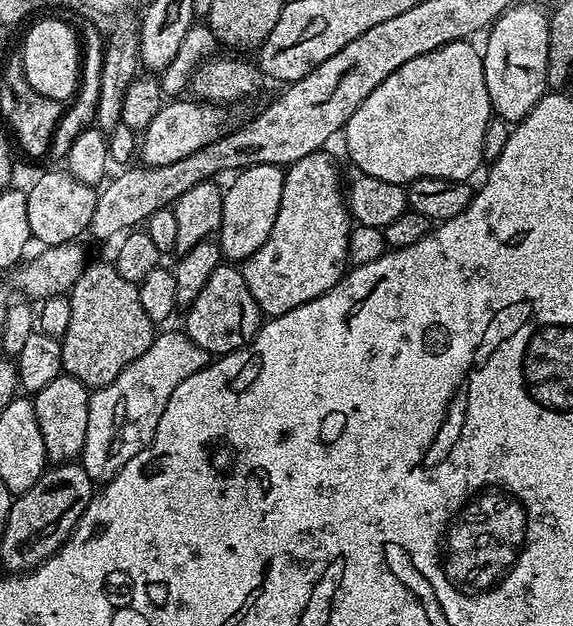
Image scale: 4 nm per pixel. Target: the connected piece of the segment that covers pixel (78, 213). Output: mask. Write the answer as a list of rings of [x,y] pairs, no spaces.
[[[67,169],[46,172],[32,188],[27,188],[26,194],[26,217],[30,217],[30,233],[37,244],[40,242],[44,247],[53,247],[71,243],[79,240],[79,235],[91,228],[97,188],[86,186]]]

